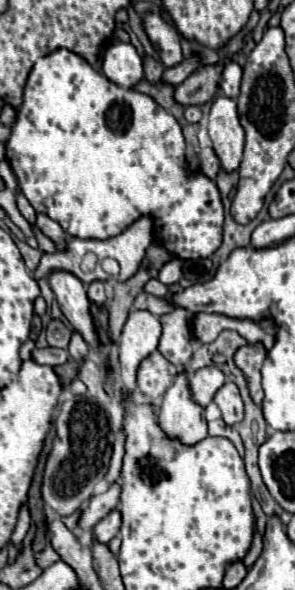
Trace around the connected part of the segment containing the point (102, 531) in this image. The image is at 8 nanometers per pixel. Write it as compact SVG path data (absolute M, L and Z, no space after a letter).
M112 511L92 529L92 535L96 543L108 543L114 535L118 535L118 531L120 531L120 513Z

